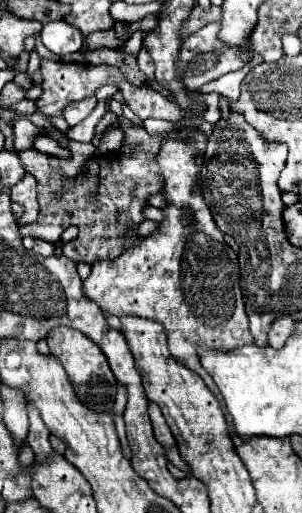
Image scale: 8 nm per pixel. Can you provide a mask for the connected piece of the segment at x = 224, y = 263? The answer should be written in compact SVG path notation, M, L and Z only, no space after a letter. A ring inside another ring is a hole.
M192 129L190 141L162 143L162 149L154 159L164 177L164 195L168 199L160 229L132 249L126 249L122 257L114 261L96 261L92 273L82 283L82 291L108 315L134 315L158 321L164 327L168 349L174 359L198 373L222 405L222 395L208 371L200 365L196 349L208 347L232 351L246 343L254 343L254 337L248 329L240 291L238 255L224 243L224 235L218 231L202 195L194 193L198 181L196 175L200 173L196 153L204 153L206 143L208 139L196 129ZM184 205L192 207L194 213L184 211ZM184 215L192 217L196 225L184 227Z

